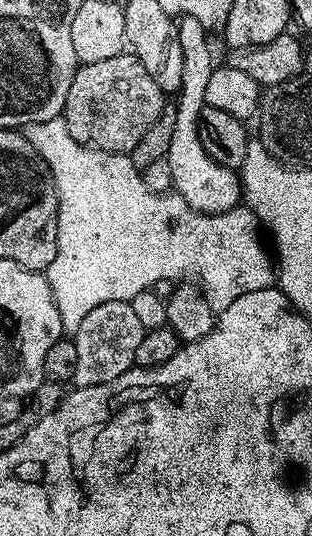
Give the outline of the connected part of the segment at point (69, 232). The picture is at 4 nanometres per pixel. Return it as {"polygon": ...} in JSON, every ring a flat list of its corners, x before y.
{"polygon":[[54,117,51,121,45,121,44,123,25,126,24,132,28,143,32,143,32,147,36,147,36,151,40,155,40,159,44,159,44,163,52,175,54,186,58,192,58,246,56,247,56,259,52,259,50,266,44,270,44,276,52,287,56,311,60,311,60,323,62,324,63,334,74,334,80,327,84,315,88,315,88,311,92,311,92,307,100,307,100,303,112,303,113,301,131,302,136,295,139,295,145,289,153,289,154,284,159,282,160,279,168,279,177,283,183,279,193,279,200,286,202,296,205,297,210,308,215,311,228,308,232,303,236,303,236,299,240,299,240,295,248,295,248,291,269,289,275,284,276,265,272,260,272,253,268,248,267,242,265,245,262,242,261,235,258,234,260,222,252,210,245,207,237,207,223,213,198,213,174,191,153,193,151,189,146,187,143,174,133,165,129,155,125,153,106,153,102,149,81,145,76,139,72,139,72,135,61,117]]}

